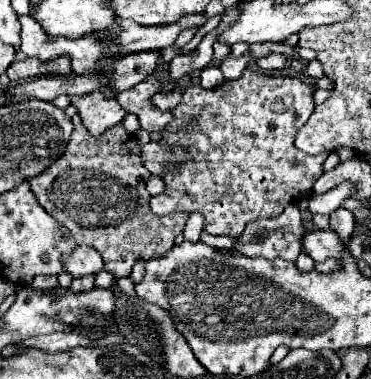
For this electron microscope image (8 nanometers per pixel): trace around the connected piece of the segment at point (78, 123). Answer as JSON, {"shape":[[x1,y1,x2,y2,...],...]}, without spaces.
{"shape":[[74,115,72,123,74,133,66,153,42,175,34,177,30,189,44,211,64,225,78,245,90,245,102,255,108,273,116,279,128,277,136,261,142,259,146,263,174,247,174,237,182,233,188,215,152,215,150,193,146,191,150,171,142,165,138,139,122,123,104,131,98,139,86,131,80,115]]}

